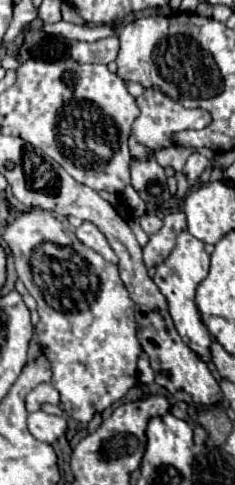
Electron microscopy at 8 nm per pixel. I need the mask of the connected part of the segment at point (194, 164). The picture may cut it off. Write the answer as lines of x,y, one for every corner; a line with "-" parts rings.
193,153
193,155
187,159
187,163
185,163
185,167
183,167
183,173
187,175
189,185
197,185
199,175
205,171
207,165
209,165
209,161
207,161
201,153

